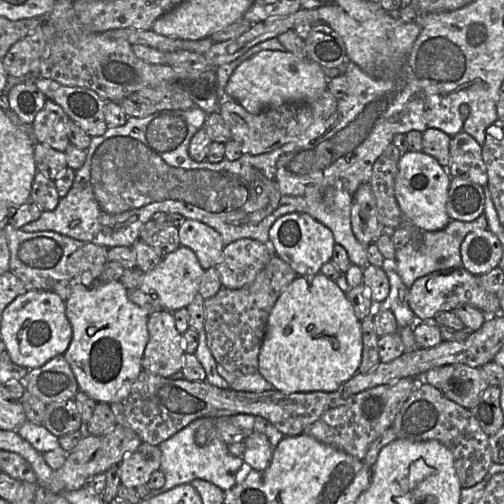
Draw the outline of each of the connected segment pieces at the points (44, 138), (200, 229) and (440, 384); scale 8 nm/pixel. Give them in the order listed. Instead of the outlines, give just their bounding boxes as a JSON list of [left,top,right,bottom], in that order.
[[30,99,70,152],[178,219,224,270],[422,364,489,409]]

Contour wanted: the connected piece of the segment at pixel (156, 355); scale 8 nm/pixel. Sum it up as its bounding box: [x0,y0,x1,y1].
[142,309,185,378]

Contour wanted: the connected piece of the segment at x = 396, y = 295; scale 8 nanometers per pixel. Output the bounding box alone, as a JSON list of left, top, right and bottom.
[381,260,418,329]

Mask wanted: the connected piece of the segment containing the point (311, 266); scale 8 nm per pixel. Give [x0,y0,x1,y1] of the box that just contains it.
[269,213,336,276]

